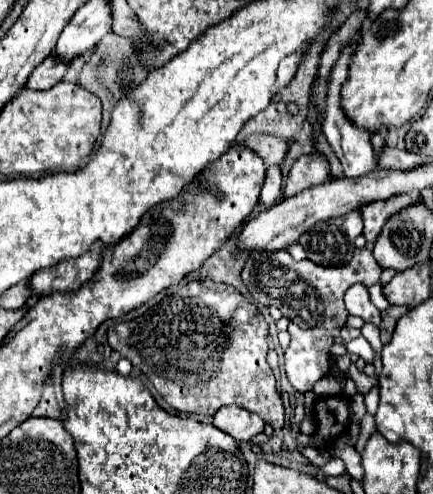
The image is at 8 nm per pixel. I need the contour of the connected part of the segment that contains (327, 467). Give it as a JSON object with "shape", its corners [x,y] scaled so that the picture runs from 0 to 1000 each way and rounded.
{"shape":[[[769,923],[764,933],[753,937],[741,953],[746,951],[748,966],[758,964],[778,964],[788,962],[797,955],[797,941],[788,929],[781,925]]]}

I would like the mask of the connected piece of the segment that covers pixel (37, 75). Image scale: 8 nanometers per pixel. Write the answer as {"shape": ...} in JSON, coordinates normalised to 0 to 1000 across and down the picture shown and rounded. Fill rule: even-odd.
{"shape":[[[109,115],[90,136],[81,136],[81,144],[72,148],[72,156],[62,160],[62,180],[113,180],[118,172],[136,168],[150,152],[159,128],[136,128],[136,119]]]}

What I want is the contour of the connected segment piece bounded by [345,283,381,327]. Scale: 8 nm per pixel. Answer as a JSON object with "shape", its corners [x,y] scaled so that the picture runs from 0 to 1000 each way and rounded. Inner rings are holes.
{"shape":[[[829,573],[815,577],[815,581],[806,581],[806,589],[797,593],[797,617],[801,617],[801,630],[811,638],[834,642],[843,654],[861,654],[871,662],[880,658],[880,634],[857,613],[848,581],[834,581]]]}

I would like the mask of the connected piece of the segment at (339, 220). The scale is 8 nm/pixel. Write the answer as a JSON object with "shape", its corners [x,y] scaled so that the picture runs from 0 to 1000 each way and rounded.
{"shape":[[[820,423],[815,431],[732,451],[718,468],[695,476],[691,492],[704,500],[714,528],[751,540],[783,540],[811,528],[820,484],[834,468],[834,427]]]}

